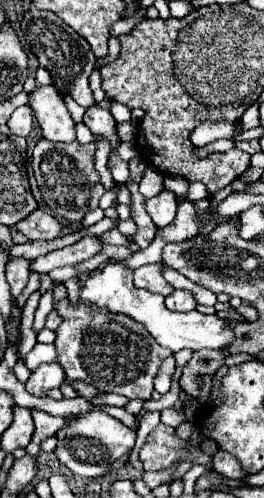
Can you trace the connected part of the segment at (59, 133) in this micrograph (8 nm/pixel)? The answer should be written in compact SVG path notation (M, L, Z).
M40 86L30 94L30 106L34 108L36 120L42 128L42 136L50 142L72 142L76 140L74 120L54 86Z

